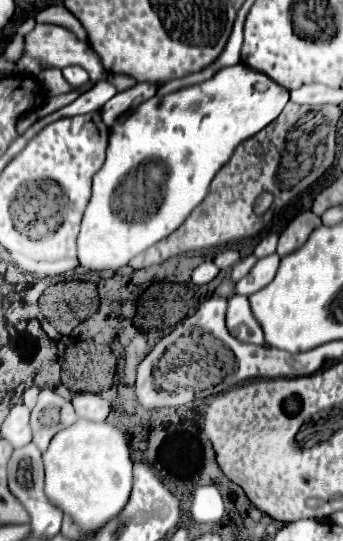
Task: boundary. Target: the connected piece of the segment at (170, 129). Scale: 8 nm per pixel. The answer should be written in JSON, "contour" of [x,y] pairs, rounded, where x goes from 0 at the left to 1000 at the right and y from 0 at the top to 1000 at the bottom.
{"contour":[[[717,118],[647,126],[618,148],[501,170],[501,177],[449,177],[408,192],[391,207],[356,214],[321,237],[321,259],[303,307],[274,322],[268,366],[239,403],[227,433],[227,477],[233,488],[268,503],[344,499],[367,492],[391,473],[449,455],[455,447],[519,425],[554,392],[595,370],[618,336],[618,318],[636,318],[688,270],[717,255],[776,237],[840,189],[840,166],[735,129]]]}

